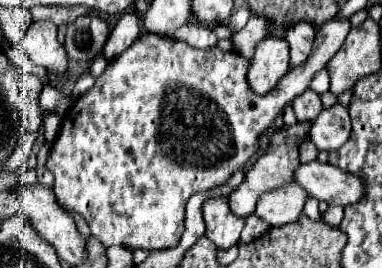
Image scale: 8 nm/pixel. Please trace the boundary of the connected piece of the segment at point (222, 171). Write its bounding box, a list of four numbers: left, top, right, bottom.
[46,17,350,251]

